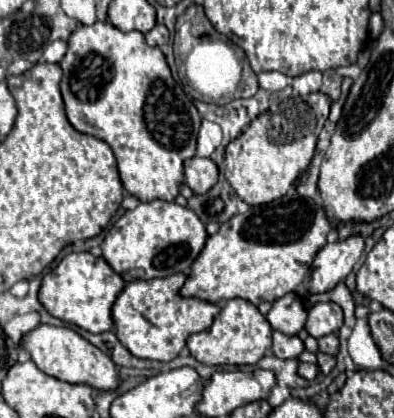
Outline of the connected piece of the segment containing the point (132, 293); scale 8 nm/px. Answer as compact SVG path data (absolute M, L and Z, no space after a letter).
M173 274L171 278L155 280L133 280L117 296L113 304L115 334L135 358L169 362L179 356L185 340L191 334L203 332L211 326L219 308L197 298L181 298L179 288L183 286L183 282L185 274Z

